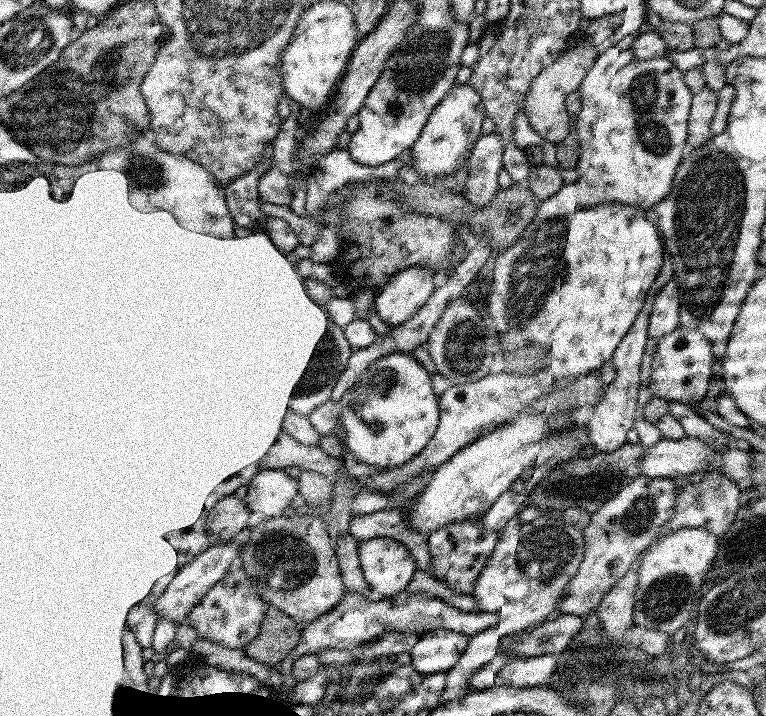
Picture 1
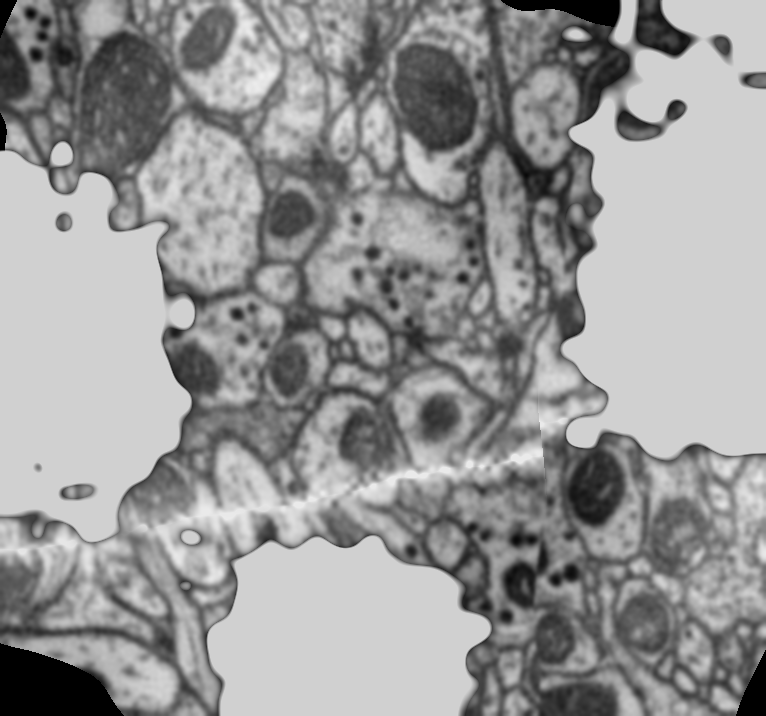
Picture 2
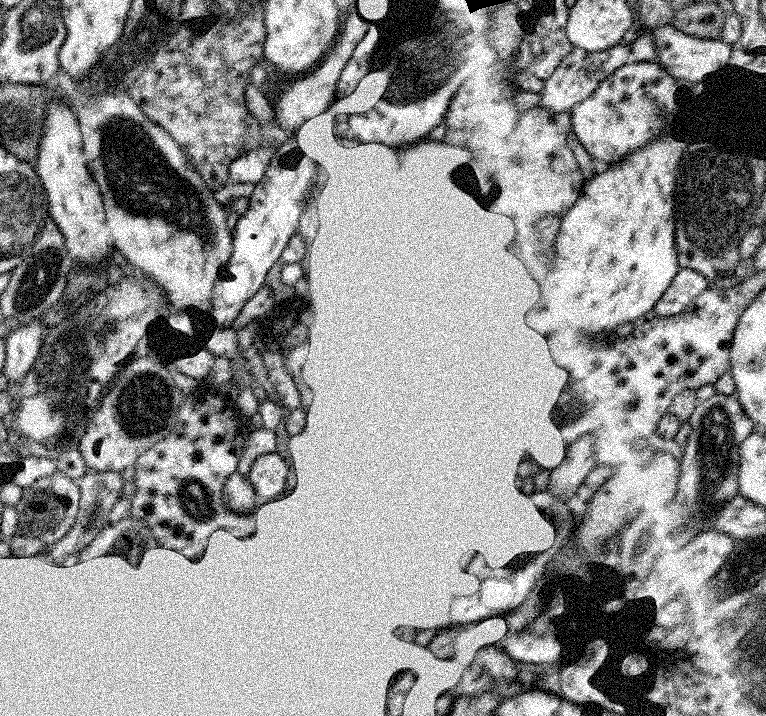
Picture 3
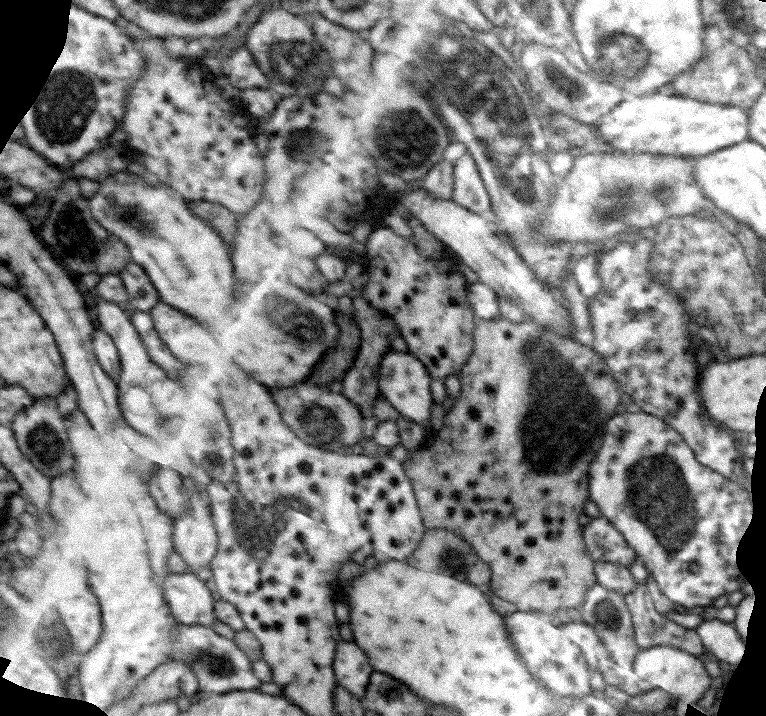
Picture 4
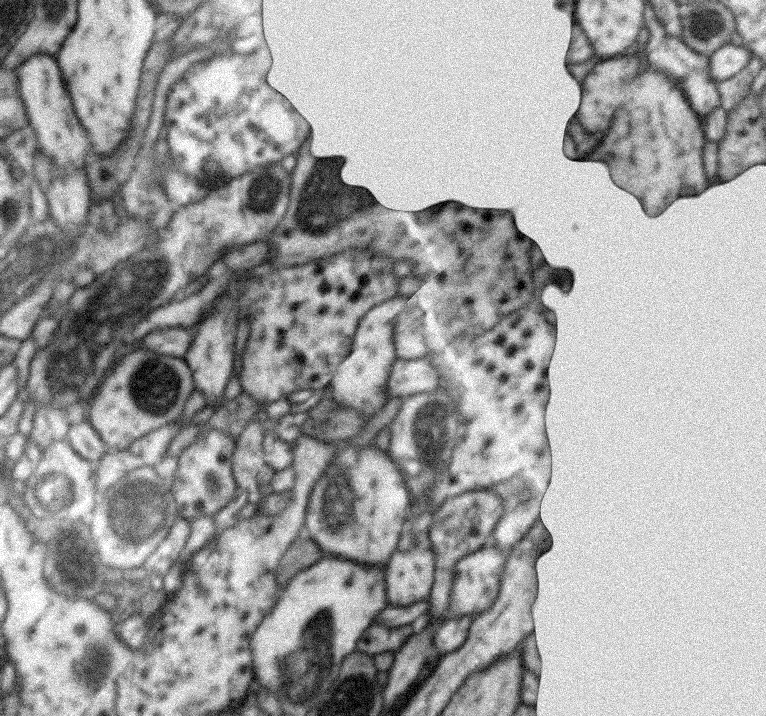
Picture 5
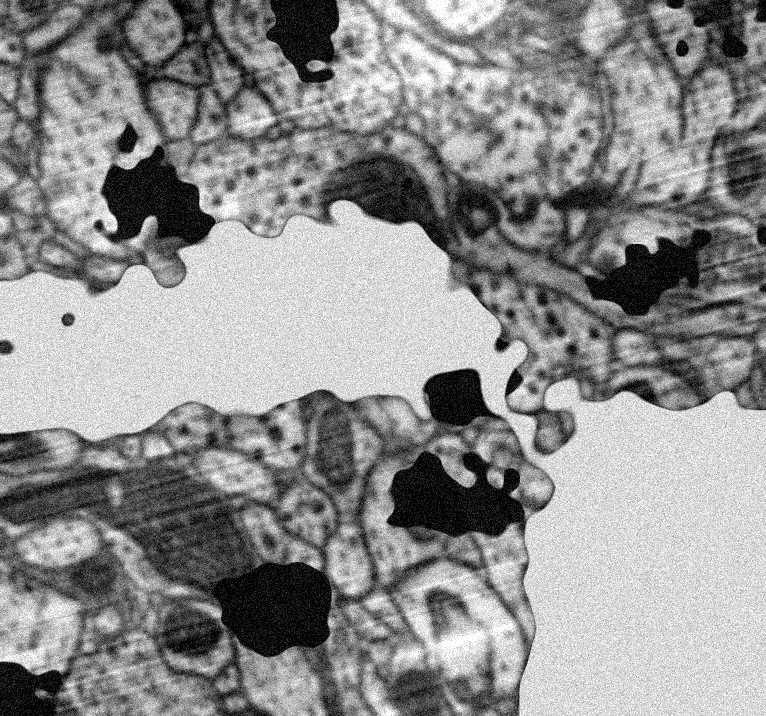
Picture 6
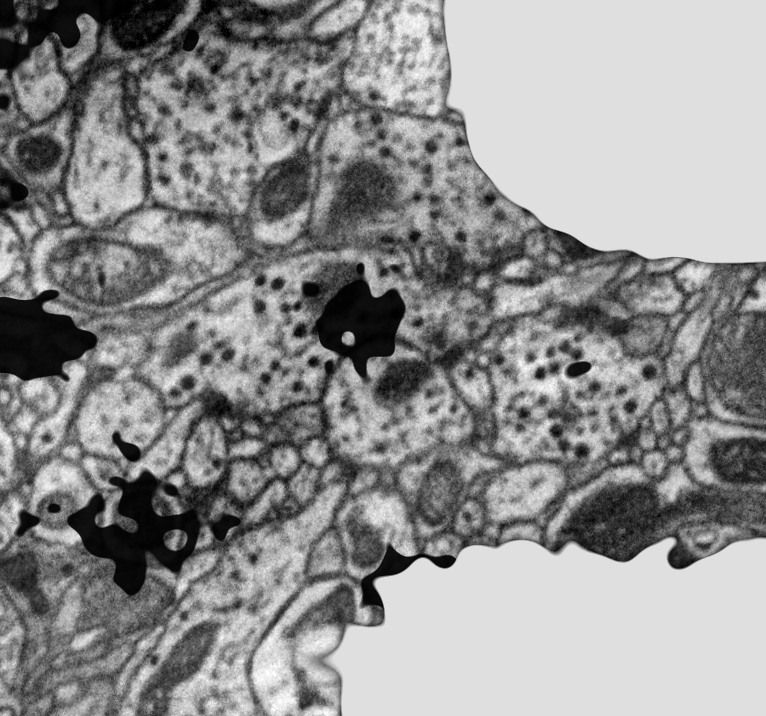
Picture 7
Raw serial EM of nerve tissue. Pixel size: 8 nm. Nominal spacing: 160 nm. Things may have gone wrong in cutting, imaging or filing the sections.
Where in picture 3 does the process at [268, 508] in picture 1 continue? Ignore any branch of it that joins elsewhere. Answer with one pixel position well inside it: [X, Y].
[268, 474]

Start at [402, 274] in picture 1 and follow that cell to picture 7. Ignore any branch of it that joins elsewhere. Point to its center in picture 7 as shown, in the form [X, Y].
[385, 403]

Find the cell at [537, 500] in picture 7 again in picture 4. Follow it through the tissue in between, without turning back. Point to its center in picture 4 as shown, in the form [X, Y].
[194, 539]

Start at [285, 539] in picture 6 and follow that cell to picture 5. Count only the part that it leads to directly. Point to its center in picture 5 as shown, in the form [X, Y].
[512, 525]

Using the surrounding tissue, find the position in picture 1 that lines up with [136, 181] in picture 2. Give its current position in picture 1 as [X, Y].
[667, 274]

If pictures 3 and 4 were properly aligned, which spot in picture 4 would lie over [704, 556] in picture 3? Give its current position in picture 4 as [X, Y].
[89, 614]

